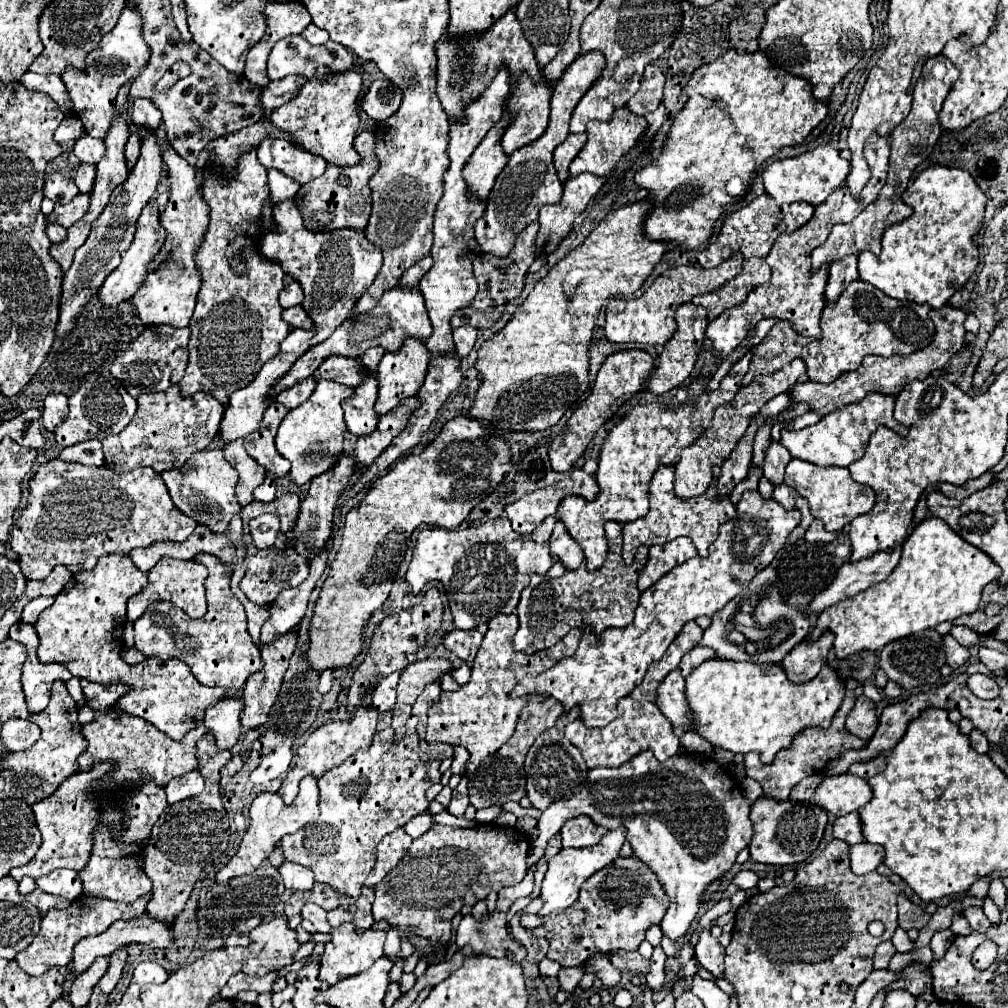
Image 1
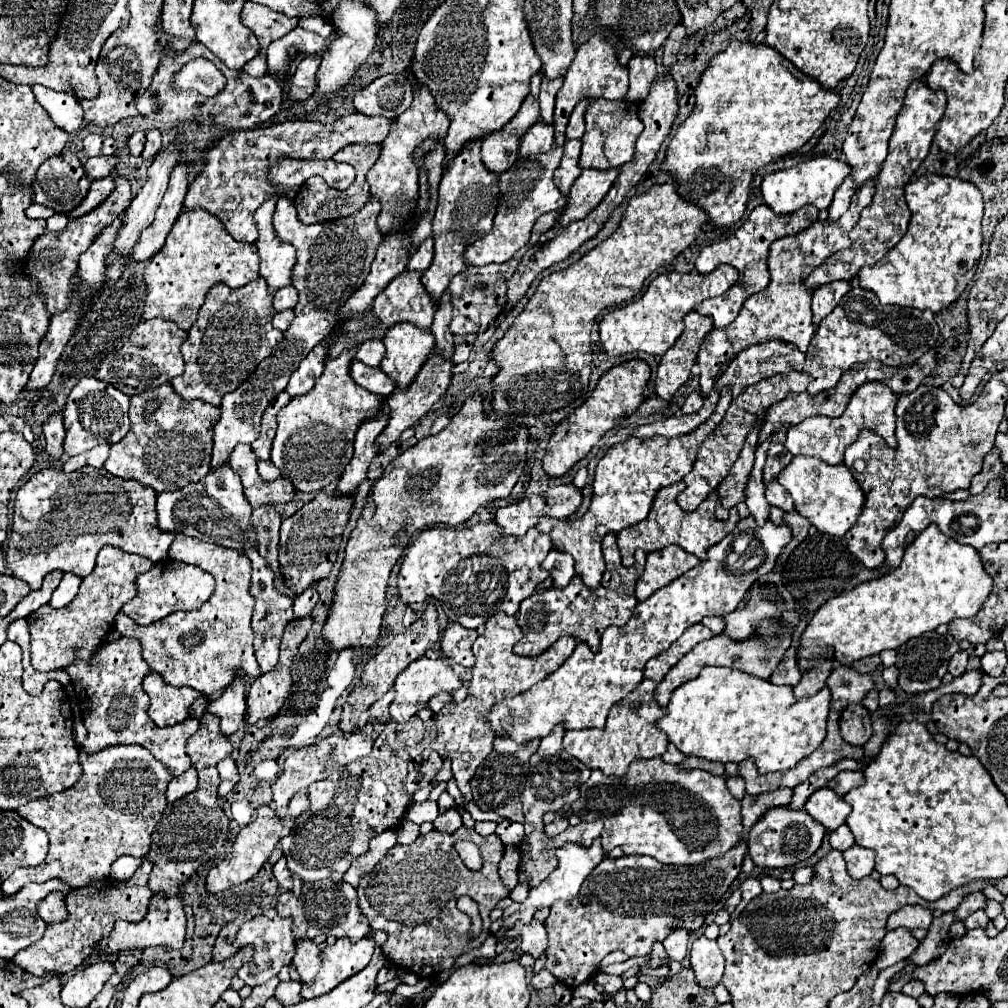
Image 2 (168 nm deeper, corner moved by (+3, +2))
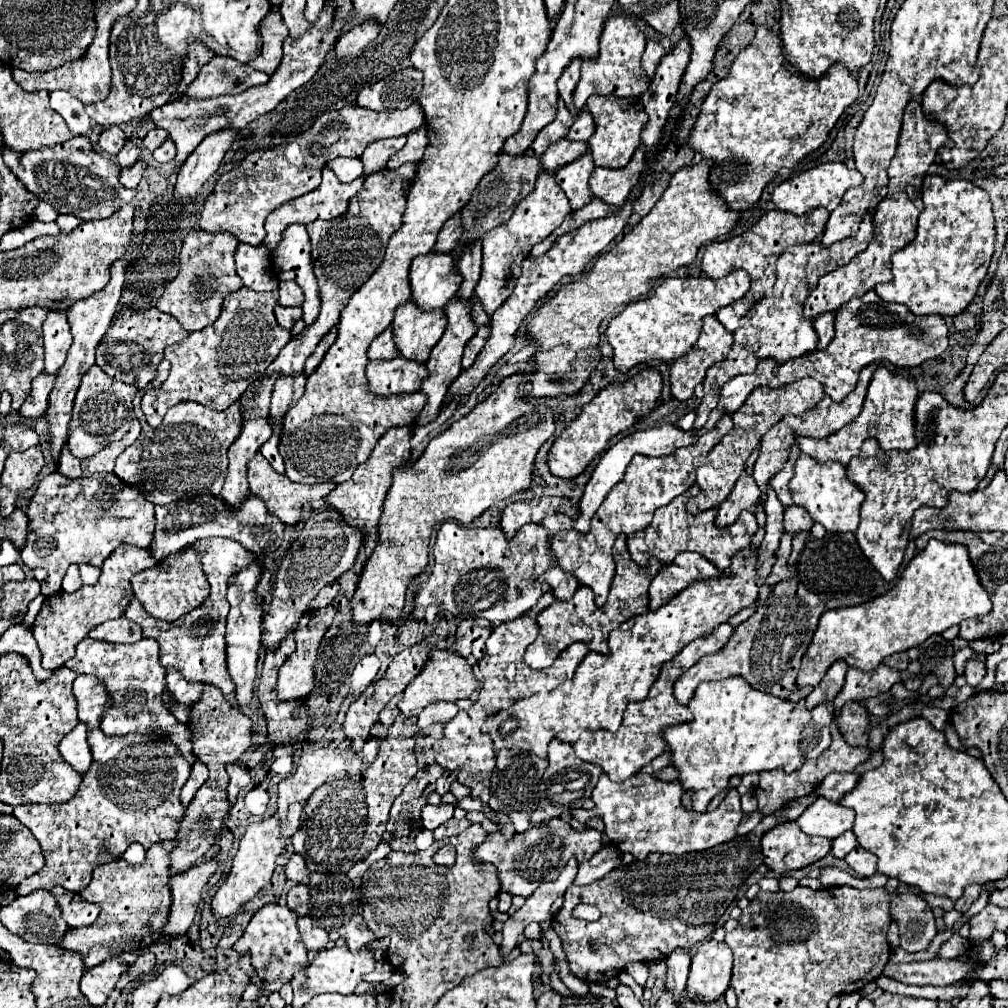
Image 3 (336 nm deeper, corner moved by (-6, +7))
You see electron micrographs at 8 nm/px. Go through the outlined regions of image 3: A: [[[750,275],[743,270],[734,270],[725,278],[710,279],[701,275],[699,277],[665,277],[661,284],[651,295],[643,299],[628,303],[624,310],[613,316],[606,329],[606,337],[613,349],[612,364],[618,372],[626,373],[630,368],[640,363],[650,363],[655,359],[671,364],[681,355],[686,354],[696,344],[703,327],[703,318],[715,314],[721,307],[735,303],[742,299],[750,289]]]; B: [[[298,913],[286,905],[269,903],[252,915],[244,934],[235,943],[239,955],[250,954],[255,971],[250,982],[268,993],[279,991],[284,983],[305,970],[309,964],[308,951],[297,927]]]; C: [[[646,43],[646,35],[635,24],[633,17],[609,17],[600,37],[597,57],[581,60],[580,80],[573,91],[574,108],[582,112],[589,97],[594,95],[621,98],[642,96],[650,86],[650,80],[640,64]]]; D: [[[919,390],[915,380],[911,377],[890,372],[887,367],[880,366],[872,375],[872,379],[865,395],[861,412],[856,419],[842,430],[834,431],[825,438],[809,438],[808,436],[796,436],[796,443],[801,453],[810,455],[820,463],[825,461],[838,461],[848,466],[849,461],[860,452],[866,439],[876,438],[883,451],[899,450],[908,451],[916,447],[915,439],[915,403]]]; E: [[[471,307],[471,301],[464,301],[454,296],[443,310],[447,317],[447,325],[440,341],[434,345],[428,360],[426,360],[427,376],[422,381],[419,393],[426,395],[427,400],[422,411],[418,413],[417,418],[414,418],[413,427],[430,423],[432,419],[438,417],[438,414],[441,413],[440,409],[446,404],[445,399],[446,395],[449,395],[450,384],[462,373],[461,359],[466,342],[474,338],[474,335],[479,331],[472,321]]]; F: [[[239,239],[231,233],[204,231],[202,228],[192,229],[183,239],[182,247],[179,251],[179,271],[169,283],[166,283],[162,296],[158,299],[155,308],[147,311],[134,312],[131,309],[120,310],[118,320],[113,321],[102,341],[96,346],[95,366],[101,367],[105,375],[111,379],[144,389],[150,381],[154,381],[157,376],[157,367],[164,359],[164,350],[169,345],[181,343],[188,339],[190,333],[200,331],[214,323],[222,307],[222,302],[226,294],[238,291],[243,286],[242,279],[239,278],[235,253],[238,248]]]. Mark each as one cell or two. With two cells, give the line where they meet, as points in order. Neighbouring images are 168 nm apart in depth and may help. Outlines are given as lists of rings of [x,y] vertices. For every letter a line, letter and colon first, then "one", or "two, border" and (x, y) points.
A: one
B: one
C: one
D: one
E: one
F: two, border (154, 308), (171, 314), (190, 332)

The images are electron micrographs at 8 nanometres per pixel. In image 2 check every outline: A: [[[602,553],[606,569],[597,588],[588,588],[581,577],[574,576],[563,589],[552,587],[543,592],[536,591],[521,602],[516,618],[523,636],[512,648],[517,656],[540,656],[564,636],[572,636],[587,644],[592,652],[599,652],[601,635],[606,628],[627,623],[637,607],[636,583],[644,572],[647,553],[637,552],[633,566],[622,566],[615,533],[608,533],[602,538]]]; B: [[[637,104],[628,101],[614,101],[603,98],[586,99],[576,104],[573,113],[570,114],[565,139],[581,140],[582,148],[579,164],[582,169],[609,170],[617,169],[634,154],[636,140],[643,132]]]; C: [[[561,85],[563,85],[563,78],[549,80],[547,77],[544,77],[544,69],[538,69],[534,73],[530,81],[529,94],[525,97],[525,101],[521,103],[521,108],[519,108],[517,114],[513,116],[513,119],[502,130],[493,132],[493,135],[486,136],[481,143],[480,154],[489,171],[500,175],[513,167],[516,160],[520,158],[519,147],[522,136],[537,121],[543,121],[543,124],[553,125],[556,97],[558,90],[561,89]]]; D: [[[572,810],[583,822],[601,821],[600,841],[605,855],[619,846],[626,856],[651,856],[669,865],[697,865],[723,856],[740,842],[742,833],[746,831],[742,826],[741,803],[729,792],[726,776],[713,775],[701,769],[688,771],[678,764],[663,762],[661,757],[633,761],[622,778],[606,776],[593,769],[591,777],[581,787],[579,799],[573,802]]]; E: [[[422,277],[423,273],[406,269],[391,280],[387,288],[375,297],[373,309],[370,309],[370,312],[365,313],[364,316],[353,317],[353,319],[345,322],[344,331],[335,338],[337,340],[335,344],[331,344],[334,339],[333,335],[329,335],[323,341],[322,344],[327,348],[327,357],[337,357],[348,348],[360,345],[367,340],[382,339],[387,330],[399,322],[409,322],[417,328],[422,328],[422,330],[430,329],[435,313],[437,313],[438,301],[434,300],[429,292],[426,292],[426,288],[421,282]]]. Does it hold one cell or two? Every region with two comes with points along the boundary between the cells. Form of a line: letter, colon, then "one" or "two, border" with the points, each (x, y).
A: one
B: two, border (591, 100), (584, 109), (583, 119), (585, 128), (581, 139)
C: two, border (544, 77), (541, 80), (538, 94), (540, 120)
D: one
E: one

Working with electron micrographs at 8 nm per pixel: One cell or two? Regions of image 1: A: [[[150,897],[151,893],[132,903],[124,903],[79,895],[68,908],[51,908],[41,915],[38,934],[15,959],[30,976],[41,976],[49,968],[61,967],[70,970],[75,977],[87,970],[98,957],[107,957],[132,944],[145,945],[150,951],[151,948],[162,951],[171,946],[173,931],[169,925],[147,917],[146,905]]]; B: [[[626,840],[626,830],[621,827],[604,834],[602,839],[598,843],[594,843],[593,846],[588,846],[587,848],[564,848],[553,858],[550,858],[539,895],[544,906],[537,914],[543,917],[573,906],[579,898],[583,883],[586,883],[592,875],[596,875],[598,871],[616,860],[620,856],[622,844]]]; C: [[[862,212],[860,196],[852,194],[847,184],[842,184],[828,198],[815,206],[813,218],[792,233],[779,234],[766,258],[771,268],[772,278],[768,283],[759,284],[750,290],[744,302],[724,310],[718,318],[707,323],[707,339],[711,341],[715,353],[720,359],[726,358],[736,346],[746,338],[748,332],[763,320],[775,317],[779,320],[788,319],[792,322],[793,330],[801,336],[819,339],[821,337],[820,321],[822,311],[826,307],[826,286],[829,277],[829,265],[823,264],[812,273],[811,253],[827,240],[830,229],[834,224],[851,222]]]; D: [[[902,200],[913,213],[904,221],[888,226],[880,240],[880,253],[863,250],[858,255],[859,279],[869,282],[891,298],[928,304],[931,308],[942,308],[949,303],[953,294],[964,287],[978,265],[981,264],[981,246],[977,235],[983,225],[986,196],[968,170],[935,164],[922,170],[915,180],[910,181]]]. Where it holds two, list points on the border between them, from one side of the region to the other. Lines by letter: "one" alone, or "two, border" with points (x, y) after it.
A: two, border (145, 913), (132, 919), (116, 920), (103, 931), (82, 937), (73, 946), (67, 968)
B: one
C: one
D: one

